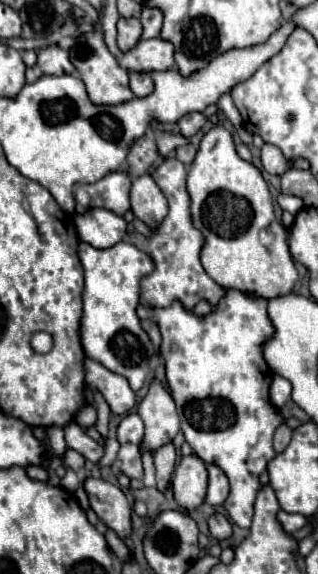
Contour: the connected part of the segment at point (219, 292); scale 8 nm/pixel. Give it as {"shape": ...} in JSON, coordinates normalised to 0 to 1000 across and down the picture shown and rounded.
{"shape":[[[519,275],[481,296],[481,314],[531,348],[531,373],[475,404],[475,411],[450,411],[437,404],[406,408],[406,422],[462,439],[469,449],[487,456],[487,470],[443,488],[443,530],[456,537],[519,537],[544,526],[569,526],[575,537],[601,540],[632,523],[676,533],[701,516],[701,502],[670,484],[657,484],[626,453],[645,411],[607,394],[594,366],[594,338],[582,331],[582,310],[588,310],[582,286],[563,282],[557,275]]]}

